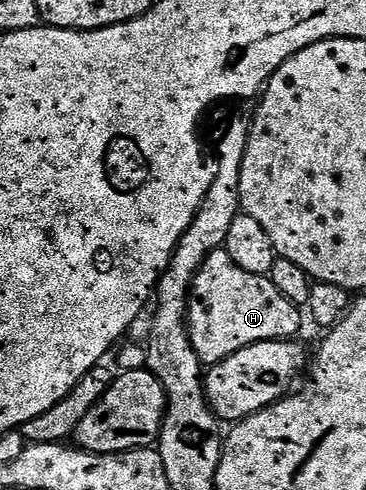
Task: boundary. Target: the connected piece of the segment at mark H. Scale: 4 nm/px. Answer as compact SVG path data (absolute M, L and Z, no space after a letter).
M218 250L210 253L200 266L200 272L194 277L192 290L188 300L188 336L194 345L194 353L198 353L200 362L205 365L221 363L226 357L238 353L238 349L246 349L255 343L265 343L271 339L291 340L300 331L301 308L296 307L278 289L274 289L271 278L267 275L246 273L230 261L230 253Z

